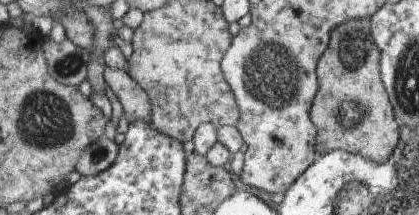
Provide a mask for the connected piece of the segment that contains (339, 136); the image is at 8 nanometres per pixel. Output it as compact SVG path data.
M371 18L352 19L334 28L329 47L319 60L317 75L321 84L318 100L326 100L314 102L314 110L311 112L314 124L322 128L322 135L318 136L318 154L346 149L362 153L377 163L385 161L400 142L401 124L397 120L393 102L381 75L381 48L375 44Z

